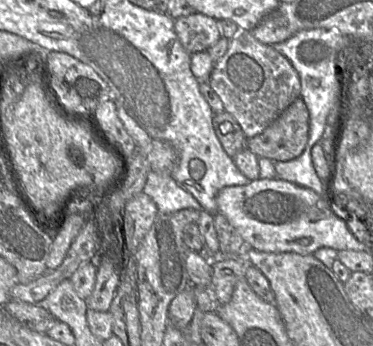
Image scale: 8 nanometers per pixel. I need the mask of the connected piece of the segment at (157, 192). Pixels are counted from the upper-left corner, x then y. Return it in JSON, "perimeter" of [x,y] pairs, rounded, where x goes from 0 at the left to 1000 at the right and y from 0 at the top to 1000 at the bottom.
{"perimeter":[[[402,494],[381,555],[413,581],[424,613],[461,616],[491,604],[542,610],[520,566],[483,540],[456,500]]]}

